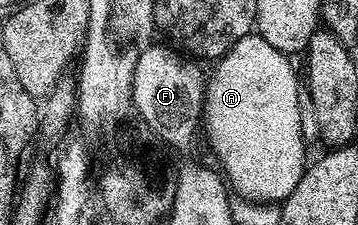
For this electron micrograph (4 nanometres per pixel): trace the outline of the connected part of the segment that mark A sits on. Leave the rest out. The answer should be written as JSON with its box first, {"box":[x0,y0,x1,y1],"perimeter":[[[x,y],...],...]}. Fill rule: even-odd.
{"box":[201,33,305,204],"perimeter":[[[250,33],[228,48],[223,57],[214,64],[215,72],[206,80],[203,95],[201,131],[207,134],[207,143],[215,154],[214,162],[225,176],[232,192],[254,203],[282,204],[297,189],[305,170],[303,163],[303,140],[301,116],[298,108],[298,89],[301,79],[291,68],[292,61],[262,39],[258,33]]]}

